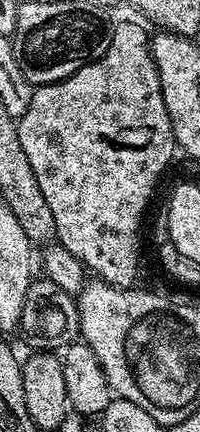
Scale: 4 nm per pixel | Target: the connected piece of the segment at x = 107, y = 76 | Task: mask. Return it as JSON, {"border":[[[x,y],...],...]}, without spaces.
{"border":[[[115,21],[105,56],[64,80],[37,87],[31,93],[30,106],[17,119],[24,156],[28,156],[28,164],[36,172],[36,184],[40,184],[44,200],[48,200],[48,208],[52,208],[57,241],[80,259],[87,271],[95,270],[101,281],[123,288],[137,283],[134,281],[138,278],[138,229],[142,226],[142,213],[174,150],[176,154],[174,129],[164,104],[152,38],[149,33],[146,35],[147,27],[138,22]]]}

